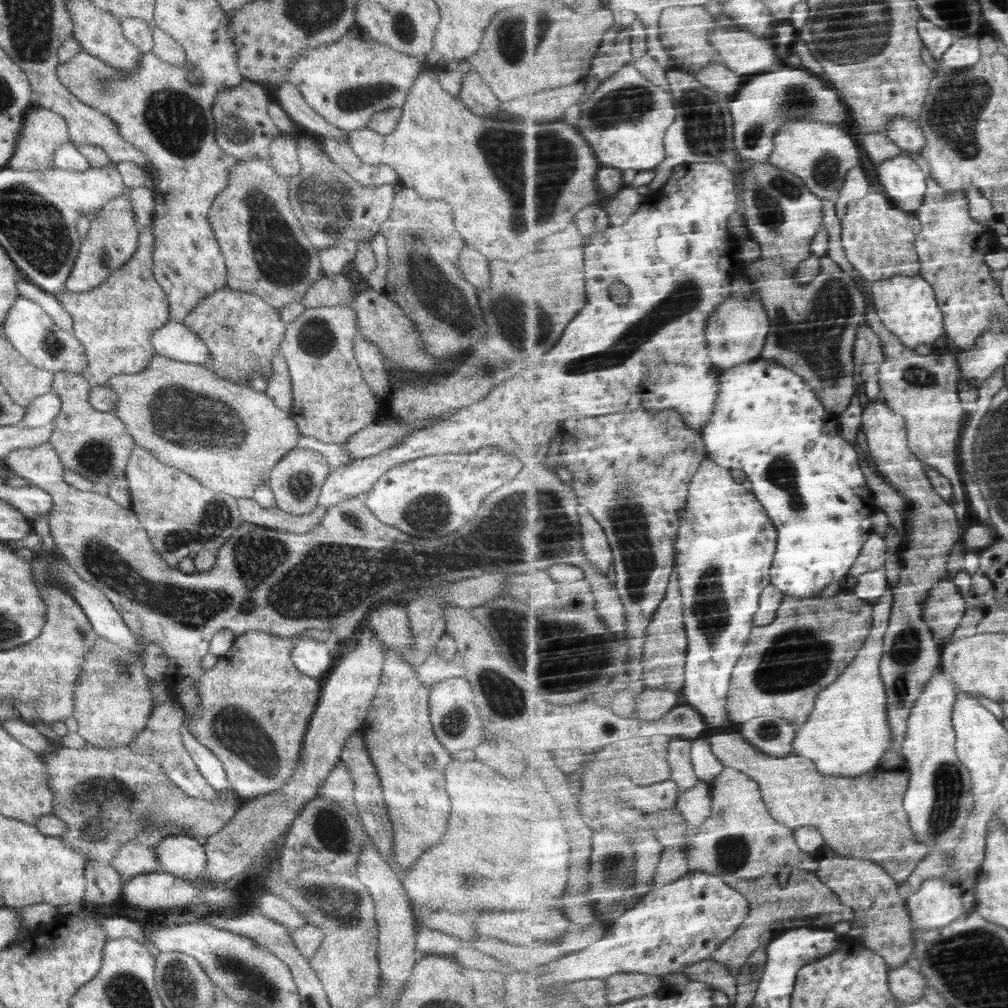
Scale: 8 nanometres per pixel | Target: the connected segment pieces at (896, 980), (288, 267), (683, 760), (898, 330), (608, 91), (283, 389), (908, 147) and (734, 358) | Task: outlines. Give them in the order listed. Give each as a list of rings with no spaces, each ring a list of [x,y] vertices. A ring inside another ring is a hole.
[[[908,964],[900,968],[890,968],[890,984],[892,992],[900,1002],[918,1002],[926,994],[926,983],[929,980],[921,971],[916,972]]]
[[[253,159],[239,162],[228,176],[227,184],[216,196],[208,219],[225,260],[228,272],[226,286],[240,292],[254,293],[277,309],[293,302],[300,303],[306,290],[321,280],[323,270],[319,250],[306,238],[291,210],[287,180],[274,173],[269,160]]]
[[[674,738],[670,745],[669,762],[673,769],[671,778],[680,783],[680,797],[696,787],[701,780],[692,761],[693,744],[693,739]]]
[[[900,276],[888,281],[877,281],[873,284],[872,292],[878,316],[882,317],[886,327],[908,347],[916,350],[916,346],[920,344],[933,344],[939,336],[947,336],[945,314],[937,292],[922,276]]]
[[[634,64],[626,65],[619,73],[606,79],[600,88],[582,103],[582,116],[577,123],[578,131],[591,143],[599,162],[605,167],[628,170],[656,170],[667,158],[666,135],[676,122],[678,110],[674,96],[652,82]]]
[[[278,352],[272,358],[272,376],[268,380],[264,394],[271,398],[280,410],[289,413],[293,405],[293,386],[289,374],[289,368],[284,356]]]
[[[898,116],[887,130],[889,138],[892,138],[908,153],[922,155],[928,147],[929,139],[924,129],[920,127],[919,121],[906,118],[906,116]]]
[[[754,290],[748,299],[730,298],[726,300],[718,312],[710,316],[708,324],[708,344],[712,360],[721,369],[731,369],[762,357],[768,335],[771,333],[772,322],[768,310],[764,308],[760,292]]]

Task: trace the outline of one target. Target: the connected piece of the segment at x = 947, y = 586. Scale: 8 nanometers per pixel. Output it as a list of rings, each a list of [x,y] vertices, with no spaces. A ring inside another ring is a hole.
[[[942,579],[942,582],[930,592],[930,598],[924,608],[927,624],[938,639],[952,637],[967,616],[967,596],[959,591],[955,579]]]

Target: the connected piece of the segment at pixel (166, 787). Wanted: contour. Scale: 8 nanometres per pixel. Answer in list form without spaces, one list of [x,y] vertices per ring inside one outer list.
[[[127,745],[101,749],[100,747],[86,746],[86,748],[68,748],[58,746],[56,751],[42,755],[50,778],[48,787],[54,793],[54,810],[52,814],[66,823],[66,832],[63,837],[64,843],[80,851],[84,860],[92,859],[110,864],[114,859],[114,853],[120,845],[136,837],[140,829],[148,825],[164,827],[168,831],[182,831],[182,834],[194,833],[200,840],[216,834],[236,814],[242,799],[230,786],[218,791],[218,797],[214,801],[204,799],[193,800],[178,786],[174,786],[162,768],[141,755],[134,755]]]

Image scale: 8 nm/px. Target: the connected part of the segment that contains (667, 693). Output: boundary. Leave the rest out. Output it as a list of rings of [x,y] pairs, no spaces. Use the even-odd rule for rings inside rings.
[[[648,688],[638,698],[636,718],[644,718],[648,721],[658,720],[674,710],[678,704],[680,704],[678,691]]]

